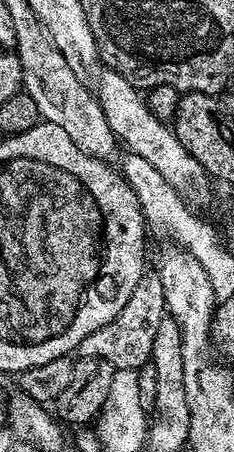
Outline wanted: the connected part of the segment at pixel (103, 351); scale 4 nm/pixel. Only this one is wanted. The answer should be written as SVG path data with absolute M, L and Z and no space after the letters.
M145 272L138 280L138 288L130 292L130 300L126 300L126 308L110 320L98 332L90 332L86 340L78 348L81 359L101 358L106 360L113 368L132 369L139 371L141 366L149 365L152 349L154 348L154 336L158 336L158 324L166 316L164 305L164 289L159 273Z

